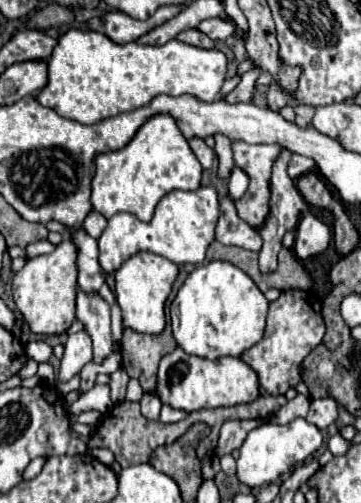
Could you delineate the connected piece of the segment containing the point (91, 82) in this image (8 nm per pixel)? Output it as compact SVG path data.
M69 29L65 35L59 37L57 45L53 47L53 53L49 57L49 81L35 95L35 99L41 105L57 111L61 117L75 119L83 125L95 125L103 119L141 109L141 107L149 105L161 93L171 95L171 97L191 95L205 103L215 101L215 97L219 95L221 85L225 81L225 73L227 73L227 57L217 49L207 51L207 49L199 49L199 47L181 43L177 39L171 39L169 43L165 43L161 47L139 45L137 41L119 45L99 31Z

